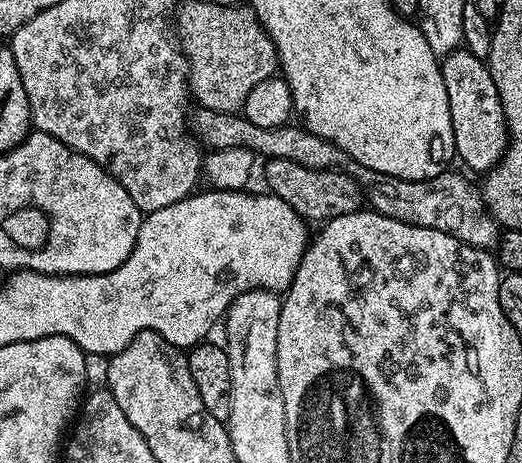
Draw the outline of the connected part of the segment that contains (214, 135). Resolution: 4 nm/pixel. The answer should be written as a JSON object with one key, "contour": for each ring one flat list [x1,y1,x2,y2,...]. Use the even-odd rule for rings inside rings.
{"contour":[[199,107,196,112,196,115,194,112,190,116,189,127,194,138,204,148,220,151,241,147,254,151,256,156,264,160,288,159,297,161,297,165,305,165,305,169,343,171,358,181,370,210,381,213,385,217,393,217,393,221,401,221,405,225,417,225,425,229,444,231,457,237,461,242,473,245,482,251,498,248,501,234,499,222,491,216,491,211,483,200,482,190,476,184,474,187,466,179,468,178,466,174,458,175,454,169,448,169,442,171,437,177,428,179,389,177,389,173,377,173,353,161,353,157,337,149,337,145,317,137,302,125,261,129,253,125,253,121,246,119,242,113,221,113,204,107]]}

